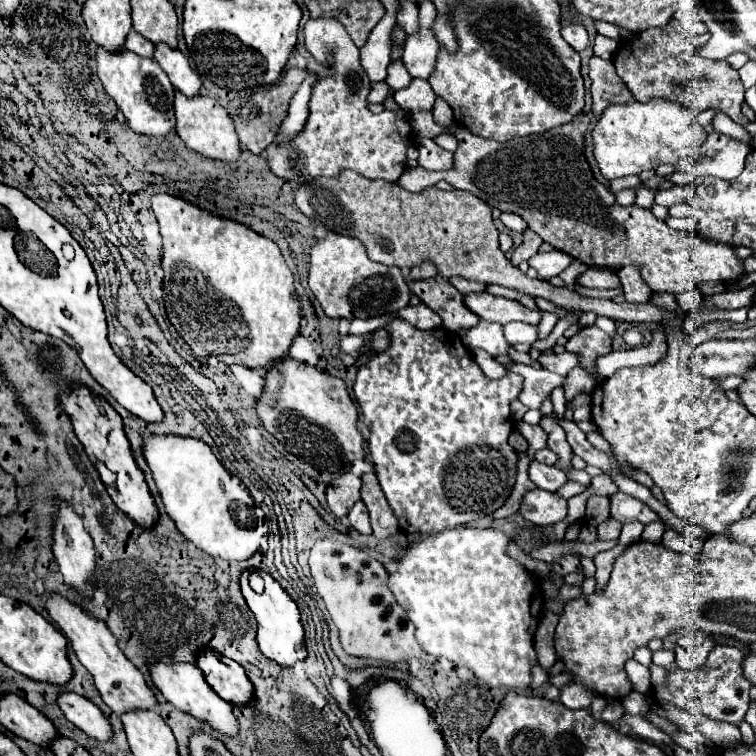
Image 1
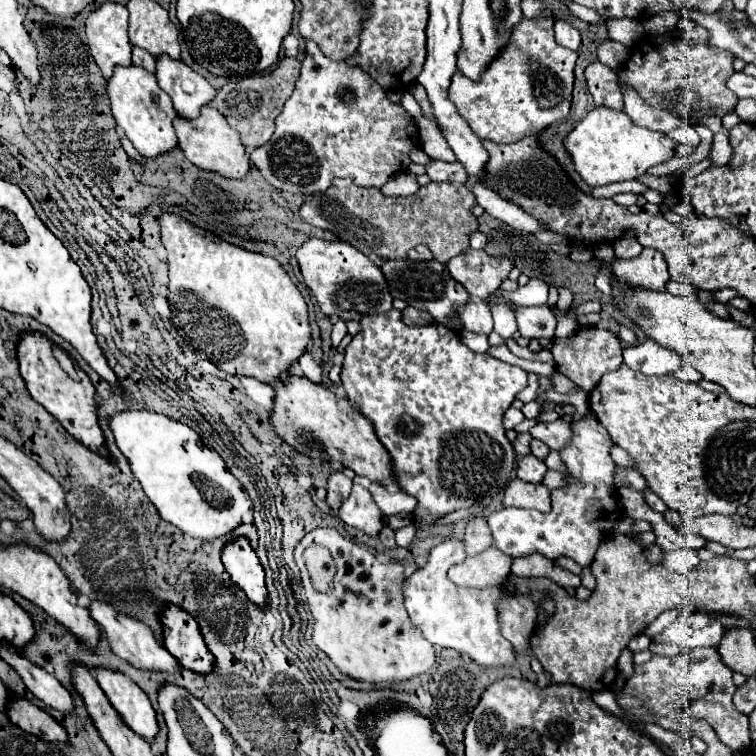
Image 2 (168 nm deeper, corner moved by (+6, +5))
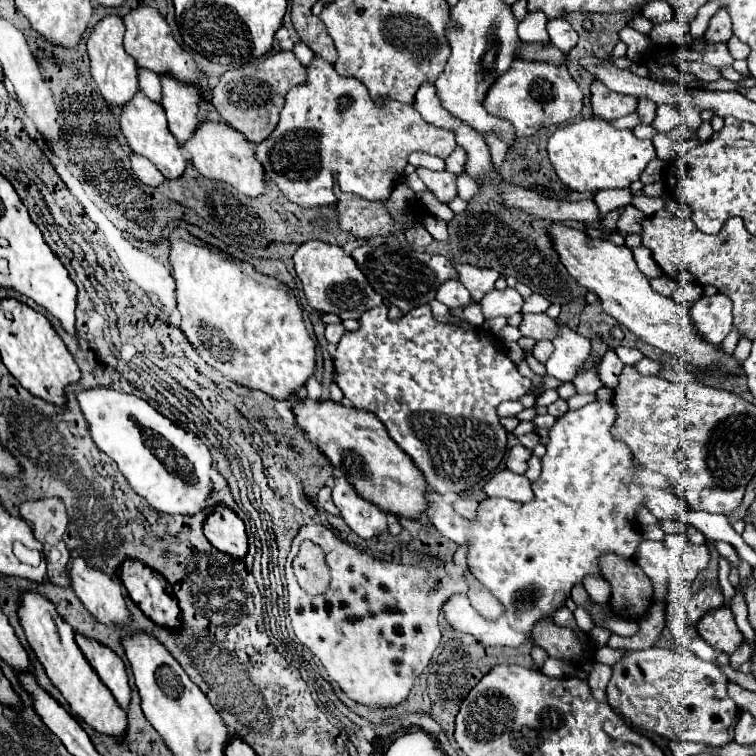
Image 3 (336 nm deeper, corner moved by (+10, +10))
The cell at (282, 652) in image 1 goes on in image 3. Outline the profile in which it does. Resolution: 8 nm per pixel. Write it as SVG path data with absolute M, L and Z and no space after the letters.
M218 506L204 522L204 534L212 546L232 560L242 560L248 554L248 536L244 522L228 508Z

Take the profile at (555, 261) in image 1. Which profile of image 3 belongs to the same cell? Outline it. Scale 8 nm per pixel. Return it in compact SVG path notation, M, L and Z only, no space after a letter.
M494 288L480 300L480 306L486 320L498 318L498 316L510 318L522 310L524 298L516 288L504 288L504 290Z

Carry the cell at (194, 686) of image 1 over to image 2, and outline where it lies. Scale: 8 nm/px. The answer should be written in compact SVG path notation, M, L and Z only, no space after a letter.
M90 601L90 615L92 619L96 619L96 623L102 627L112 651L130 661L132 665L136 667L142 667L142 669L154 669L154 671L162 671L162 673L178 673L180 671L180 663L176 661L176 657L172 657L164 645L160 645L154 635L152 635L152 629L146 625L146 623L140 623L138 619L132 619L128 615L120 615L120 611L116 611L112 605L108 603L100 603L100 601Z

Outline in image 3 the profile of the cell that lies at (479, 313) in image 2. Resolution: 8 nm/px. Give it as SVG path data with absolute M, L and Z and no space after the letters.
M460 280L444 282L444 286L440 286L440 290L436 294L436 300L440 300L442 304L446 304L452 310L462 310L474 302Z

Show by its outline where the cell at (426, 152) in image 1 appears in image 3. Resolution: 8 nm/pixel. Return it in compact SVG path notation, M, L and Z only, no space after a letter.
M418 168L416 170L420 180L426 184L426 188L440 200L440 202L450 202L456 196L456 174L442 170L442 172L434 172L434 170L426 170L426 168Z

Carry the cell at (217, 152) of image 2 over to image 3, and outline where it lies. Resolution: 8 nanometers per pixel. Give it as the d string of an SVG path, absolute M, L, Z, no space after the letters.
M204 120L198 124L196 132L190 140L184 142L184 150L190 154L192 166L210 180L226 182L234 188L238 188L246 196L260 196L264 192L264 168L254 158L254 150L248 146L246 138L230 128L224 122L218 120Z

